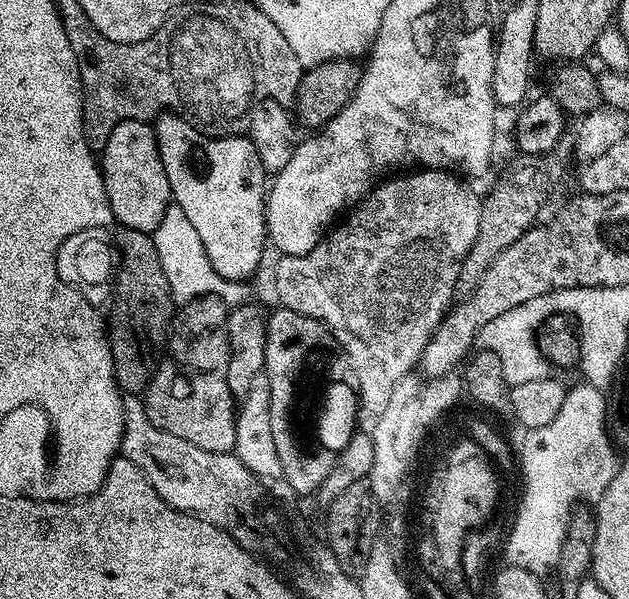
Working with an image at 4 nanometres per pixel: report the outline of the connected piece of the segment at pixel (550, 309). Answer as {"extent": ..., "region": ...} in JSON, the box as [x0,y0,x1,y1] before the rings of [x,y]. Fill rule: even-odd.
{"extent":[477,294,571,386],"region":[[[550,294],[538,296],[529,302],[521,302],[521,306],[513,306],[513,310],[505,310],[505,314],[497,314],[497,318],[493,318],[480,330],[477,337],[478,343],[486,351],[495,352],[497,358],[501,358],[501,370],[505,370],[508,385],[514,386],[521,382],[529,382],[533,378],[552,375],[552,365],[539,349],[537,333],[551,315],[560,313],[563,304],[571,304],[571,296],[551,296]]]}

